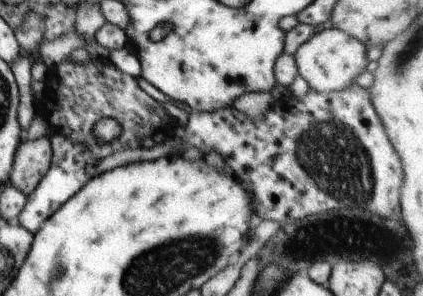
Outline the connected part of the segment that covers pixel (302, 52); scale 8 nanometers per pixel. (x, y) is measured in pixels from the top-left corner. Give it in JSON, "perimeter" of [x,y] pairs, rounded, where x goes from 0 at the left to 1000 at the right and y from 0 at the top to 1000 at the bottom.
{"perimeter":[[[785,88],[745,108],[695,179],[704,243],[730,284],[733,301],[752,314],[797,314],[823,301],[839,280],[839,267],[853,253],[868,226],[868,155],[853,139],[820,118],[811,101],[801,105]]]}

